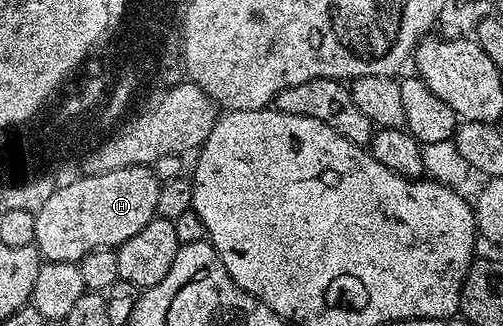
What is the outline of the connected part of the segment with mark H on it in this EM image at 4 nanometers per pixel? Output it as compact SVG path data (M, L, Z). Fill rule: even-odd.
M149 166L118 168L115 172L100 173L72 181L63 188L56 187L52 197L35 214L34 243L39 256L52 263L77 263L90 251L117 249L128 237L136 237L144 225L151 223L158 214L157 198L160 197L158 178Z

